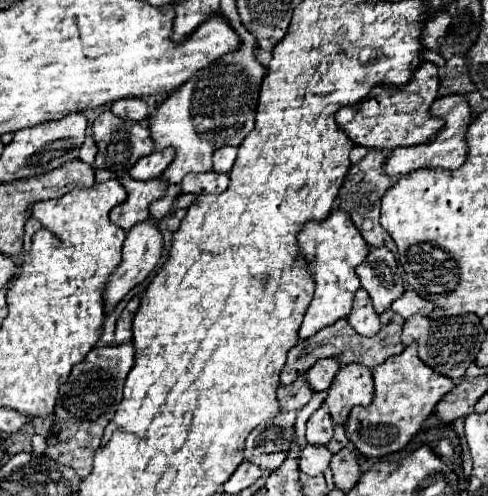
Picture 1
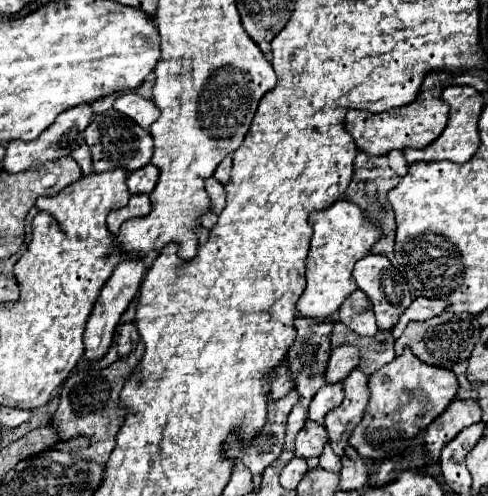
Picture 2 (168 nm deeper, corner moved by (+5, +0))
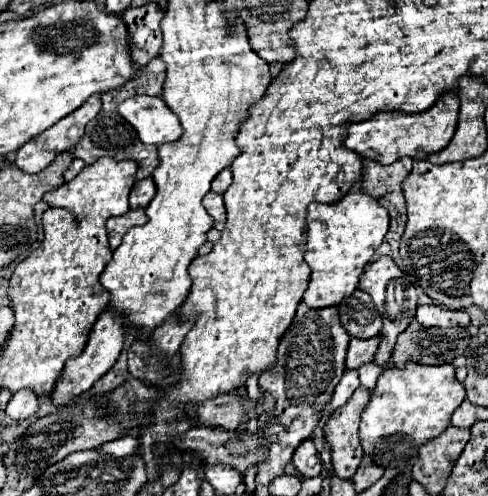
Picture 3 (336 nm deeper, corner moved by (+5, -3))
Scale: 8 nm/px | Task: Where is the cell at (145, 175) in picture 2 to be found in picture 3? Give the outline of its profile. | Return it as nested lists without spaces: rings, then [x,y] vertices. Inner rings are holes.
[[[149,178],[149,180],[139,180],[135,182],[133,190],[131,190],[131,196],[129,196],[129,206],[131,210],[137,210],[137,208],[147,208],[149,202],[153,200],[155,196],[155,182]]]

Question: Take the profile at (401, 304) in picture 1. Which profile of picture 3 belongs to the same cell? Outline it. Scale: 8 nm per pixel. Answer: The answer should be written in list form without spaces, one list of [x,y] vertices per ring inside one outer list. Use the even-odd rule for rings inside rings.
[[[419,306],[417,320],[421,326],[441,326],[441,328],[469,328],[469,314],[461,310],[447,310],[443,306]]]

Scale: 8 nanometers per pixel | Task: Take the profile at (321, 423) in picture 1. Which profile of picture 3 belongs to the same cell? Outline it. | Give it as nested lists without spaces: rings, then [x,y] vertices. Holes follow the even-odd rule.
[[[305,440],[305,444],[301,444],[295,450],[293,464],[295,464],[299,476],[303,476],[303,478],[313,478],[313,476],[321,474],[321,458],[315,450],[313,440]]]

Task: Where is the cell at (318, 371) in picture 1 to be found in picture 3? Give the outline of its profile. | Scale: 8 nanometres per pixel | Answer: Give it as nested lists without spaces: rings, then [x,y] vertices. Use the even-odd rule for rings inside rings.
[[[373,336],[367,340],[359,340],[359,338],[351,338],[349,350],[347,350],[347,370],[357,370],[363,364],[373,362],[373,356],[379,348],[381,336]]]

